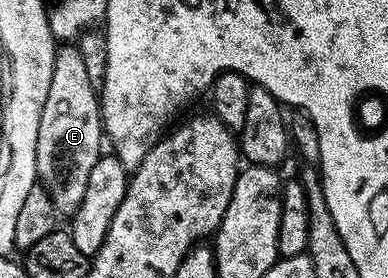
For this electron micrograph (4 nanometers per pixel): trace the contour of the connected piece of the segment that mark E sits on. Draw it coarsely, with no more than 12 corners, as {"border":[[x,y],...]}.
{"border":[[79,45],[56,51],[38,182],[76,213],[102,157],[100,95]]}

